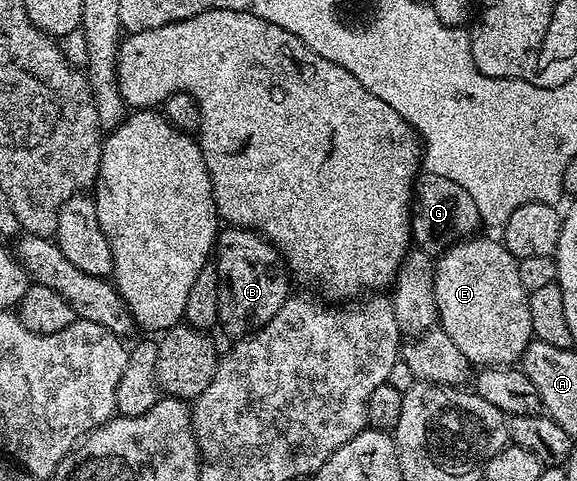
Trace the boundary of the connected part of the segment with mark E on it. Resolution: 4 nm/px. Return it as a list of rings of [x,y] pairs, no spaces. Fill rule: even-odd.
[[[473,235],[465,240],[458,240],[449,248],[439,253],[438,259],[435,261],[434,267],[436,273],[432,279],[432,289],[434,290],[434,298],[436,299],[436,318],[438,326],[446,334],[450,334],[450,339],[454,342],[454,346],[458,346],[458,350],[462,350],[462,354],[466,354],[469,365],[472,366],[512,366],[523,356],[526,346],[534,338],[532,335],[532,327],[530,326],[530,306],[528,305],[528,292],[522,286],[522,282],[518,279],[518,261],[516,257],[510,254],[510,250],[499,239],[491,240],[488,236]]]

